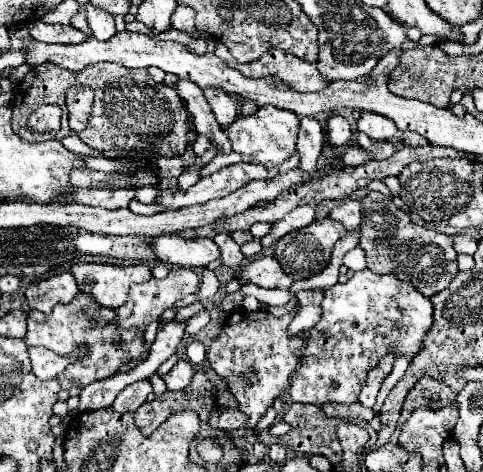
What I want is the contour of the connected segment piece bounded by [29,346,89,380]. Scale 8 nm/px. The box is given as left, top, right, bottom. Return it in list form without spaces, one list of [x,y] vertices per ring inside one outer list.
[[[81,346],[79,350],[75,350],[73,354],[67,354],[67,356],[53,354],[47,348],[29,348],[29,358],[31,358],[31,364],[33,364],[33,374],[39,380],[59,378],[59,374],[63,374],[69,364],[85,358],[85,354],[89,354],[87,346]]]

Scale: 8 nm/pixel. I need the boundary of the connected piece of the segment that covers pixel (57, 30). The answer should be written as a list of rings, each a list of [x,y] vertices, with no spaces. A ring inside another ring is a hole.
[[[41,20],[31,24],[31,36],[47,44],[81,44],[89,38],[89,34],[73,28],[71,24],[47,24]]]

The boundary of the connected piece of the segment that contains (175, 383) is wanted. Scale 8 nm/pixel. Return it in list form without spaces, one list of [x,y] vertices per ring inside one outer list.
[[[179,360],[179,362],[163,376],[163,380],[165,380],[165,384],[167,384],[169,390],[183,390],[185,386],[189,386],[193,374],[195,374],[193,366],[191,366],[189,362],[185,362],[185,360]]]

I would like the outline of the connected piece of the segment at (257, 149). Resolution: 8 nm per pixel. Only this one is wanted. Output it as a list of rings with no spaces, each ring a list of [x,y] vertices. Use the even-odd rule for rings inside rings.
[[[265,106],[259,108],[253,116],[237,116],[237,122],[233,122],[233,126],[229,126],[229,130],[225,132],[235,152],[243,154],[245,160],[253,158],[253,164],[261,164],[267,170],[271,170],[275,166],[281,166],[285,160],[293,156],[299,132],[299,116],[289,110]]]

